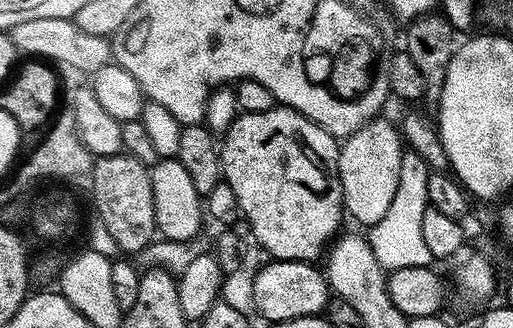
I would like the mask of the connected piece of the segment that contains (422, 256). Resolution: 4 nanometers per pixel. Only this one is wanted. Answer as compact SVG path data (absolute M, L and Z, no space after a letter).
M407 149L399 162L398 187L394 199L380 222L373 225L368 232L375 256L387 271L400 268L420 267L429 265L433 259L426 247L422 235L422 215L430 206L428 203L428 179L431 171L418 153Z

